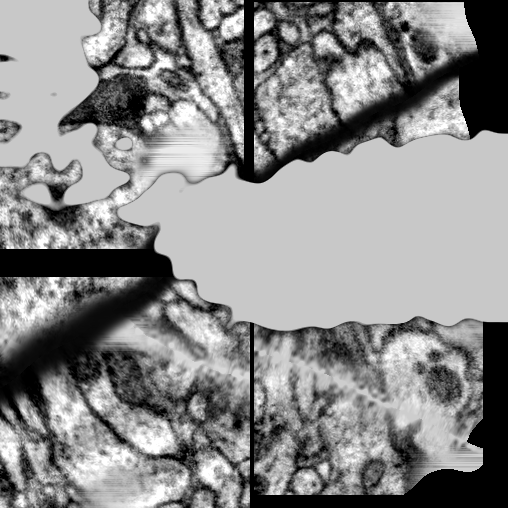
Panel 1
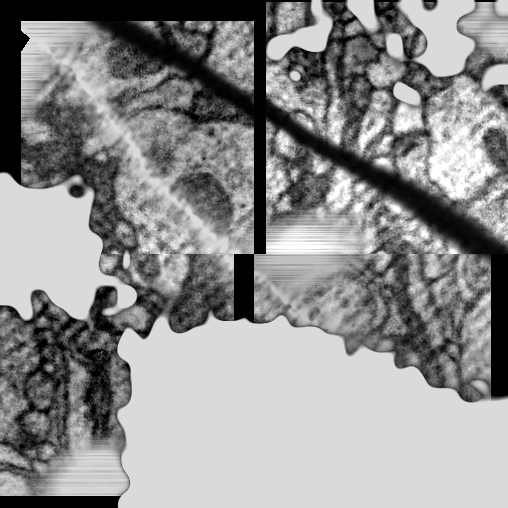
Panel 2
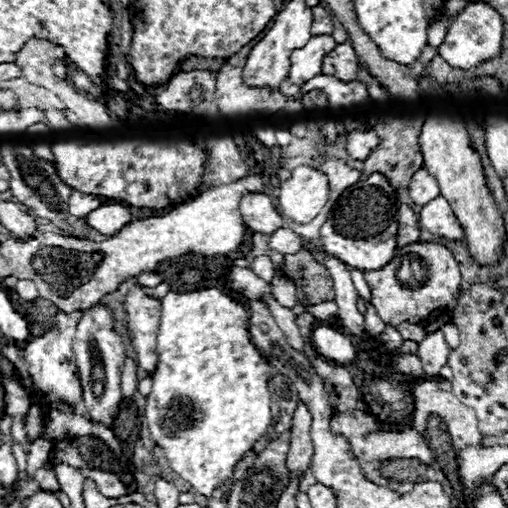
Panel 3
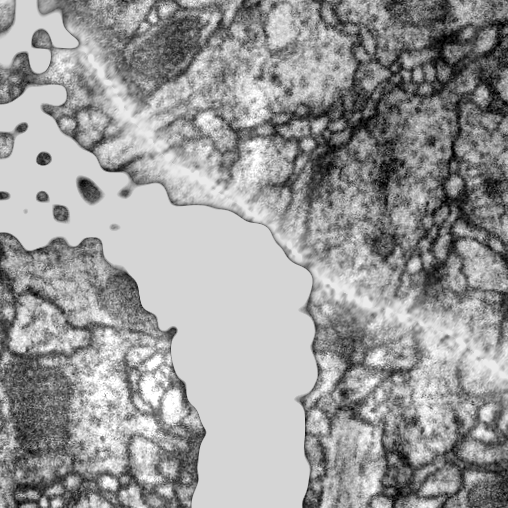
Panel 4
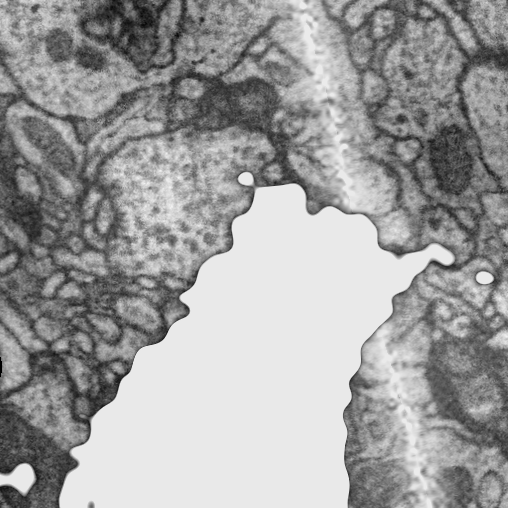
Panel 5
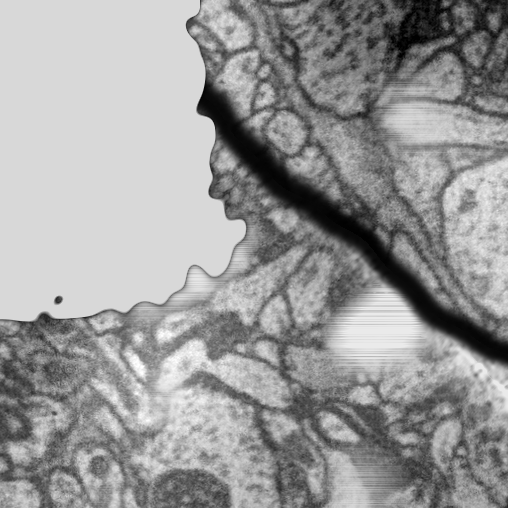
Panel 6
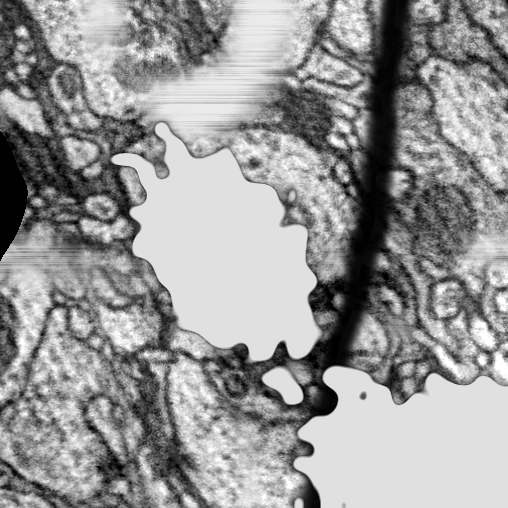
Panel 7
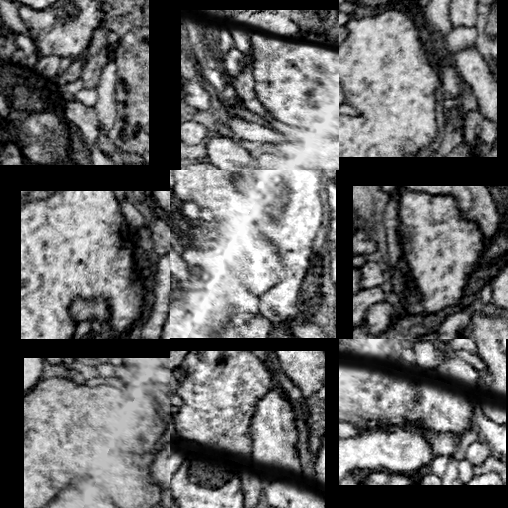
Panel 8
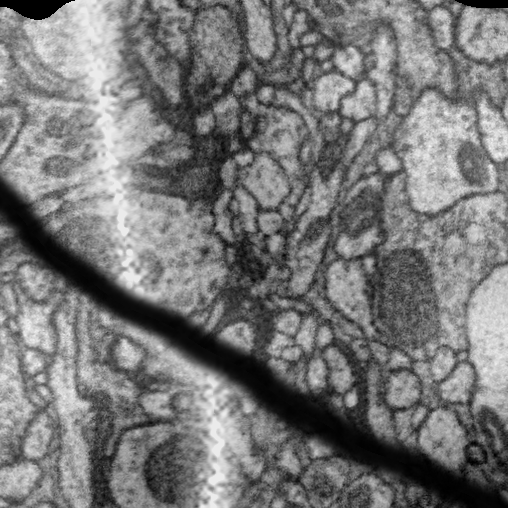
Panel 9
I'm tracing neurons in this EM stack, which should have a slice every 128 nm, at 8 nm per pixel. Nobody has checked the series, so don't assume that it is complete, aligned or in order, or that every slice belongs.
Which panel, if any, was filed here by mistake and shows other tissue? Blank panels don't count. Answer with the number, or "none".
4

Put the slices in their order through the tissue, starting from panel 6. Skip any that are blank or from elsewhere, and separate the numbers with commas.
6, 3, 8, 5, 1, 7, 2, 9

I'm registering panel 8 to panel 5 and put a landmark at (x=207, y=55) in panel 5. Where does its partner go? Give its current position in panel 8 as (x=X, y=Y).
(x=29, y=481)

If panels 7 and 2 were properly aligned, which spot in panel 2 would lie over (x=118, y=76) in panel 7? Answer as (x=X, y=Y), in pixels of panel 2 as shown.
(x=109, y=55)

